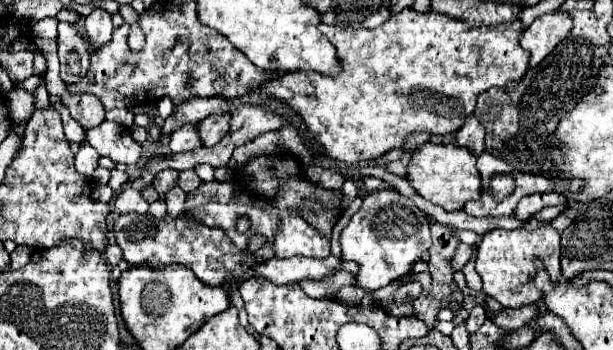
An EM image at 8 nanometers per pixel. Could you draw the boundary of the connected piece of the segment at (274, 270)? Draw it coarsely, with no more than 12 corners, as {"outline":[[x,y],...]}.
{"outline":[[339,257],[269,259],[255,267],[275,285],[321,279]]}

